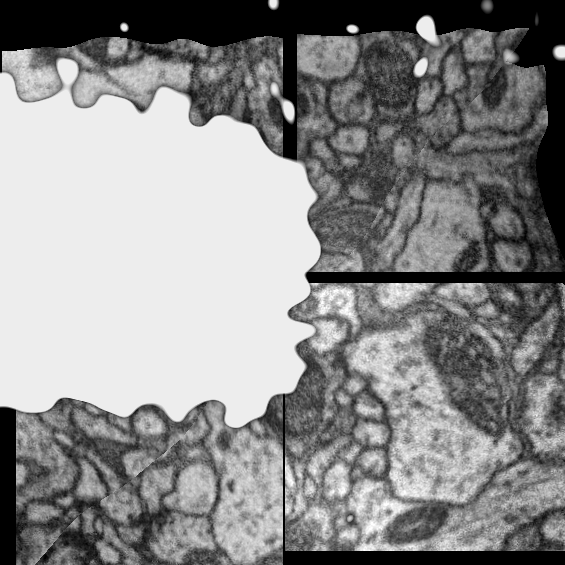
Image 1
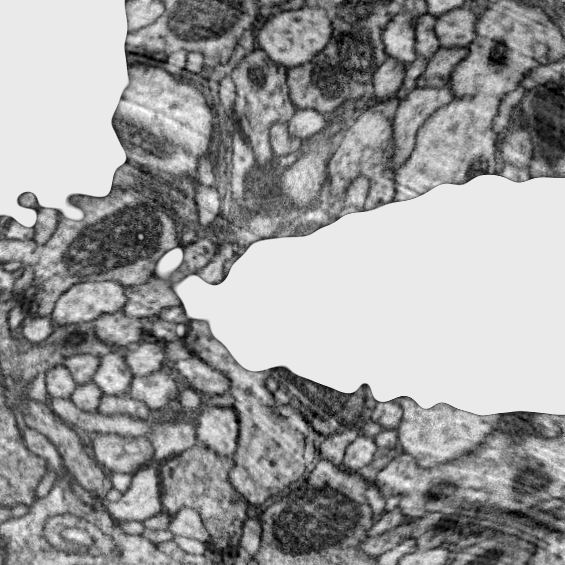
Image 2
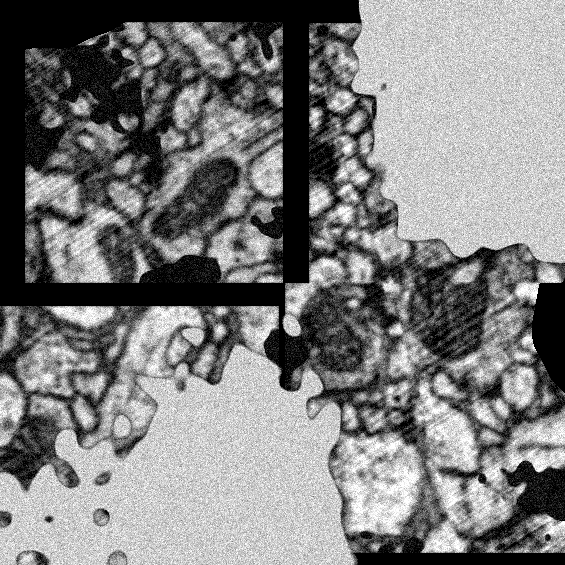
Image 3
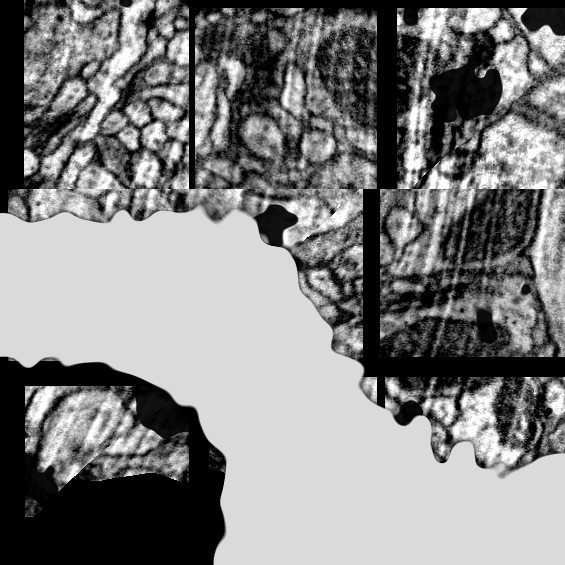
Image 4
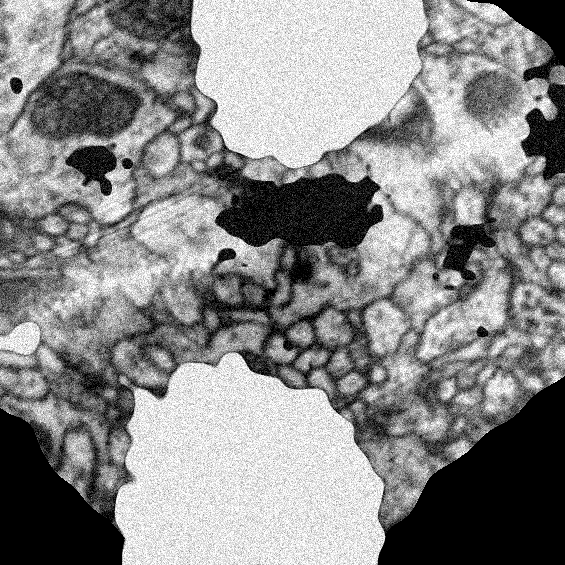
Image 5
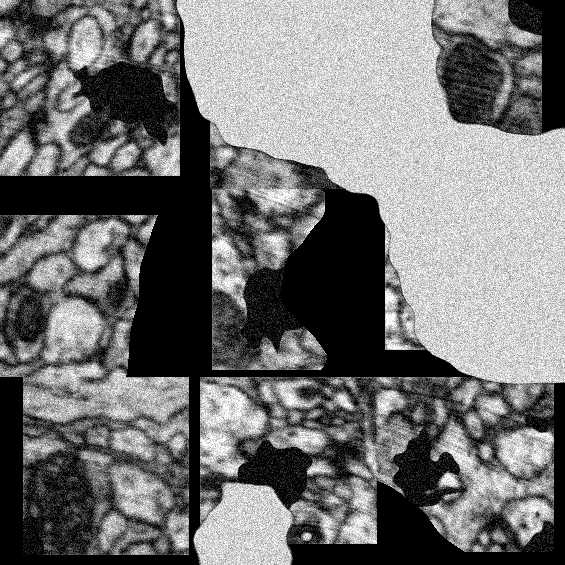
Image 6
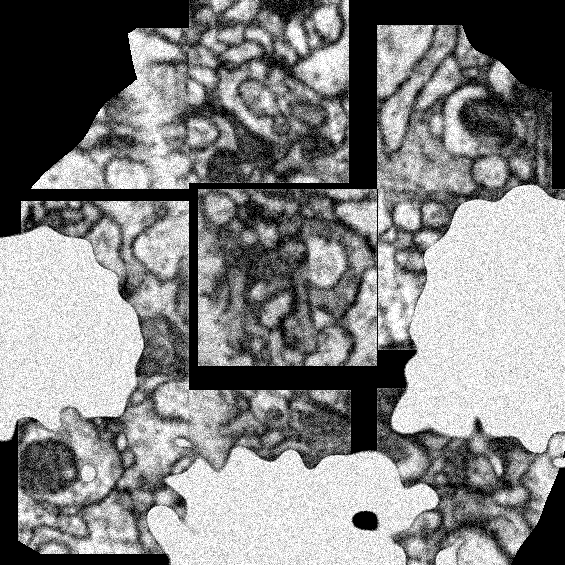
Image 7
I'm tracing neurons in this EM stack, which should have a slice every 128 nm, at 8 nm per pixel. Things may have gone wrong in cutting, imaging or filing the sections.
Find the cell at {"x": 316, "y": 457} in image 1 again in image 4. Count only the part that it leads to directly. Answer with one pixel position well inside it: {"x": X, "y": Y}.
{"x": 371, "y": 140}

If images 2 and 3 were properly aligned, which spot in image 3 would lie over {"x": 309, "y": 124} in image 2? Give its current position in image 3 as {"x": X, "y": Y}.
{"x": 89, "y": 413}

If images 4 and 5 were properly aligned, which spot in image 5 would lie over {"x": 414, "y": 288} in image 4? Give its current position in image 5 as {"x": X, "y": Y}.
{"x": 174, "y": 86}

